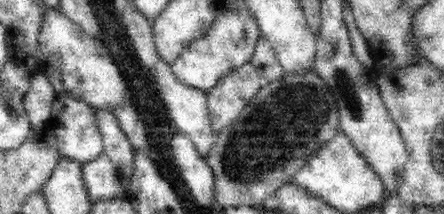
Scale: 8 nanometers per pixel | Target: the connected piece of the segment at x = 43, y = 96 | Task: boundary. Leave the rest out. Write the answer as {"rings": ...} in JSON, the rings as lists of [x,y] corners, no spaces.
{"rings":[[[35,73],[31,77],[31,92],[22,96],[22,105],[31,127],[48,127],[53,98],[53,88],[47,84],[43,74]]]}

